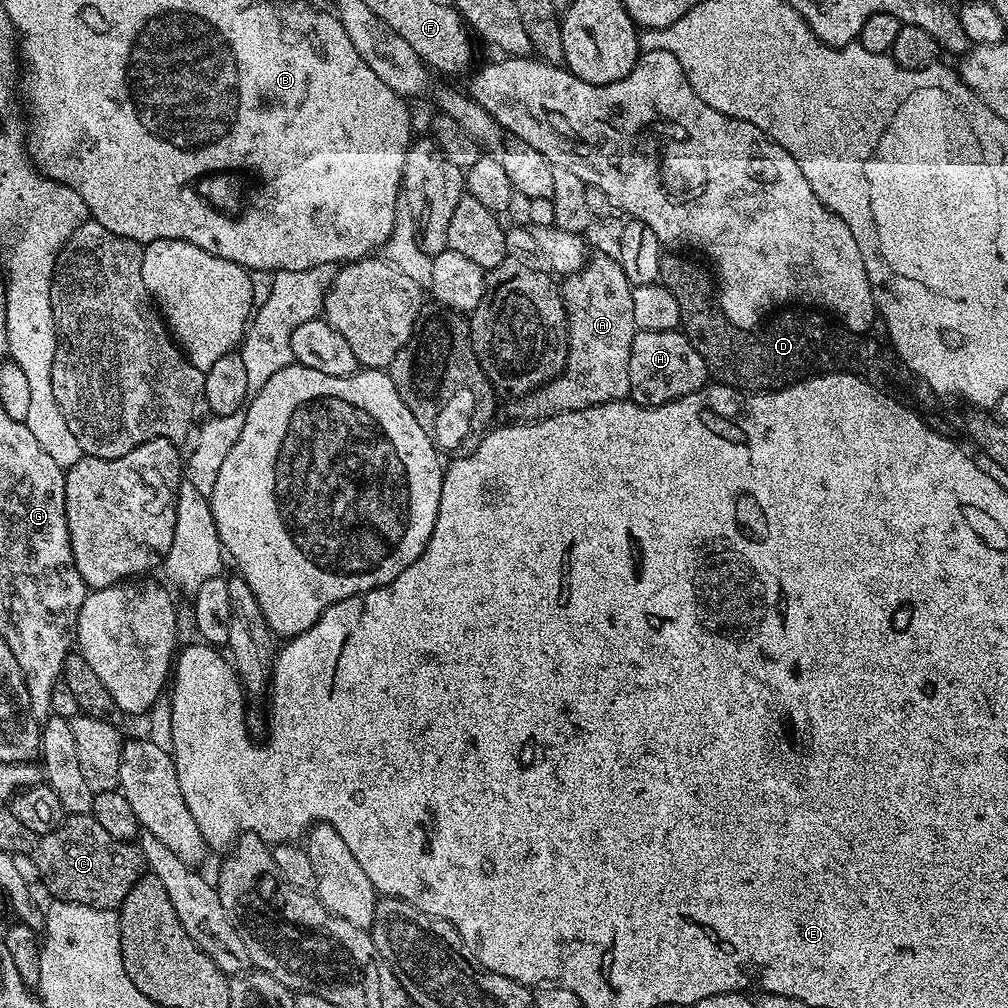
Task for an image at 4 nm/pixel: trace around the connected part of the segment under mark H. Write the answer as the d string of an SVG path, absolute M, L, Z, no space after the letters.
M637 331L634 342L630 346L630 390L628 396L633 404L641 404L643 408L657 408L663 404L680 400L686 394L694 394L699 388L705 387L709 380L710 373L702 354L698 354L698 350L694 350L694 346L683 331Z

